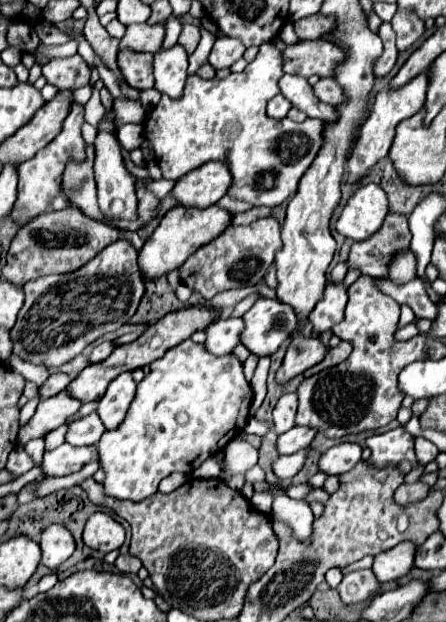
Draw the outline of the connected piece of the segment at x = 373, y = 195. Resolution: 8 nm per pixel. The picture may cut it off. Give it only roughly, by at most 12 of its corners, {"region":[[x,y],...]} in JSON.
{"region":[[363,185],[343,207],[337,231],[363,241],[381,227],[387,193]]}

